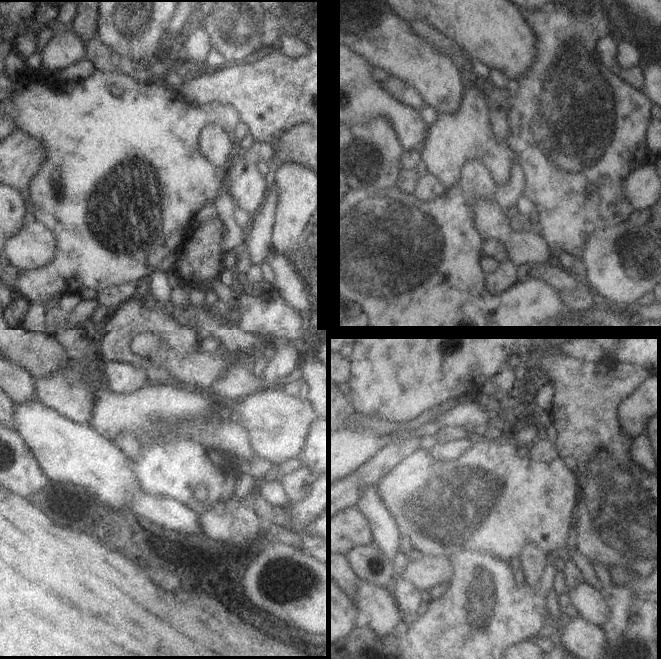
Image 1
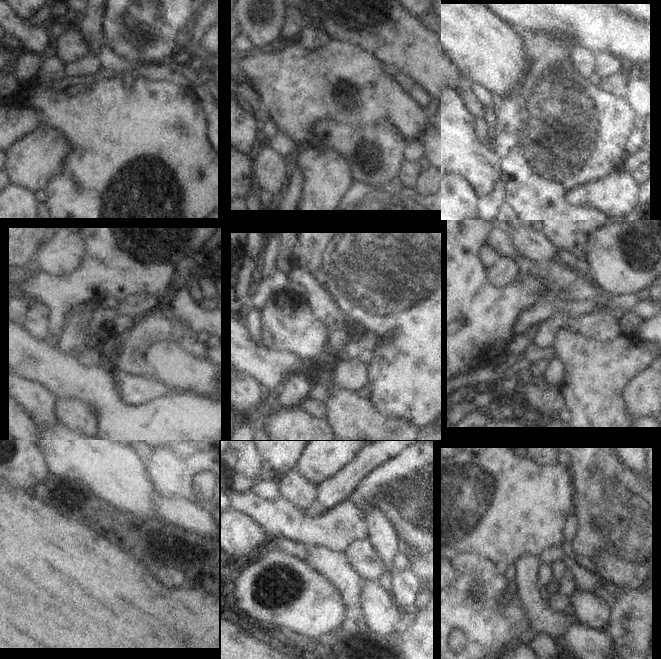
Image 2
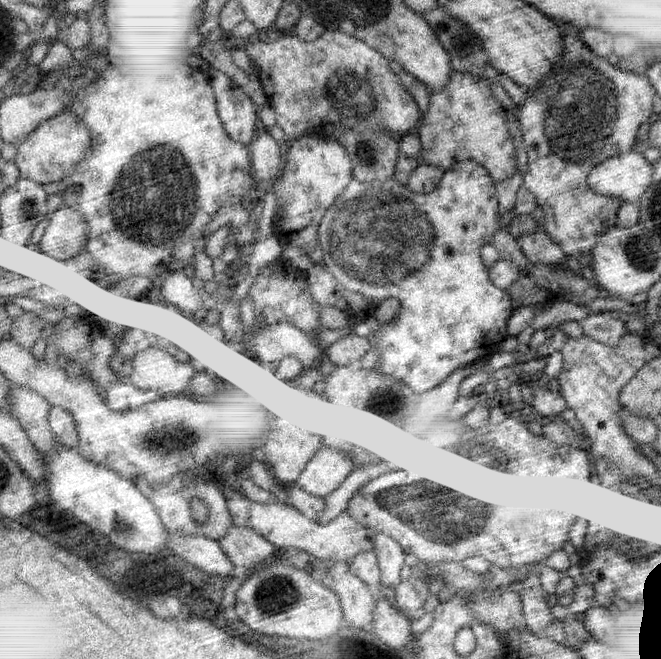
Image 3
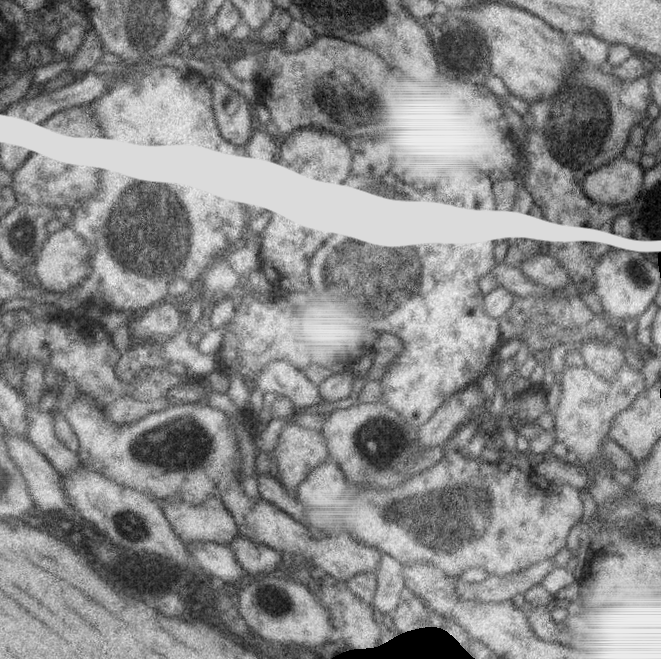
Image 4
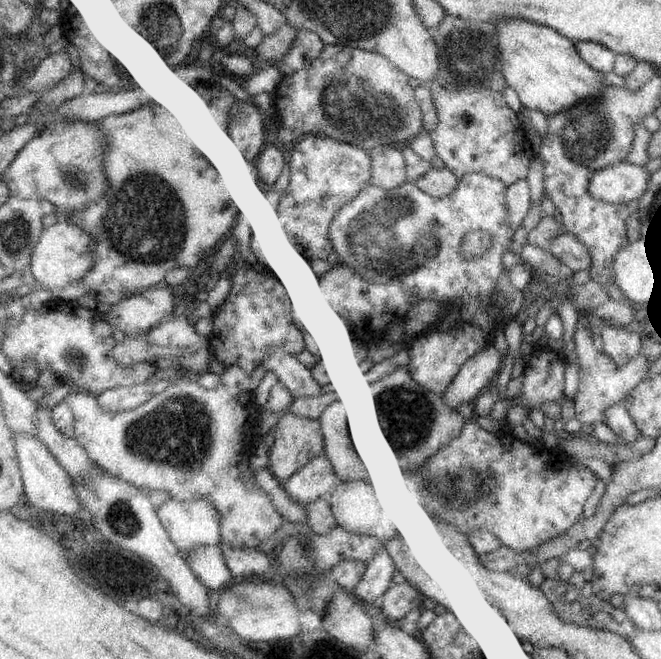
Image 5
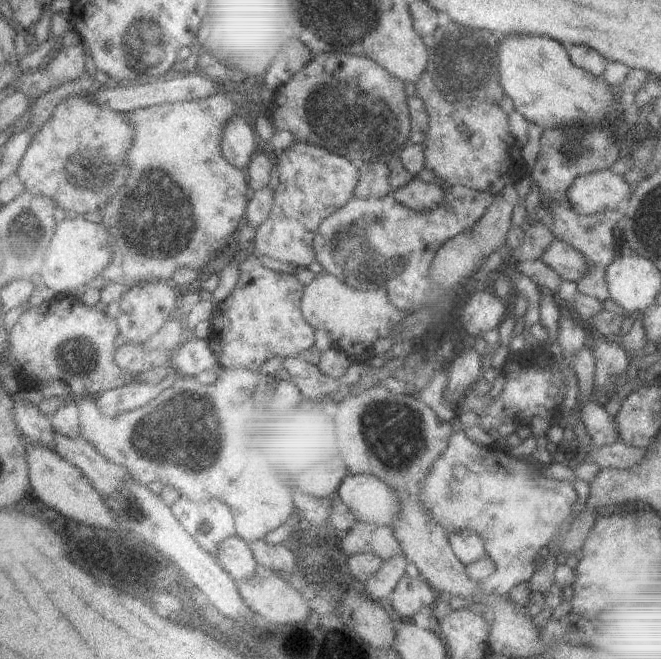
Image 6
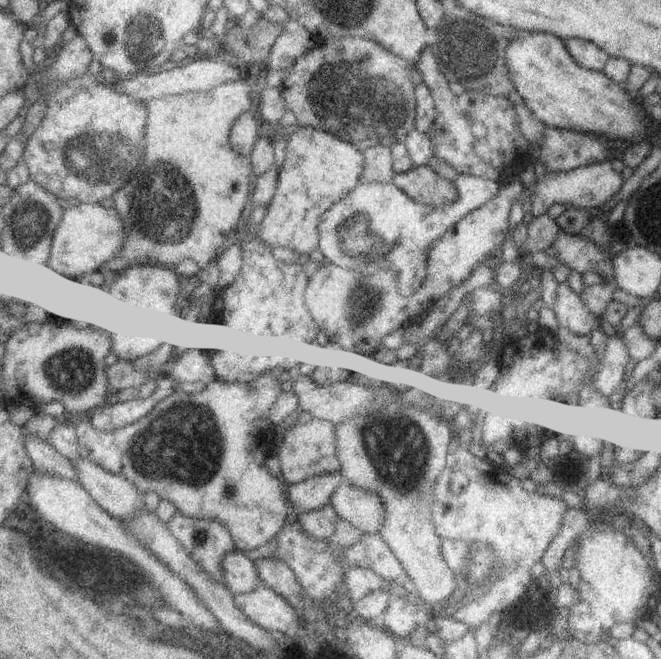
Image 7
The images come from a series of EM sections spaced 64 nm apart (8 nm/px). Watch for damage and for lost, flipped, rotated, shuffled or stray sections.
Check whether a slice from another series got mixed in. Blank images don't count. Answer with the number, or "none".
none

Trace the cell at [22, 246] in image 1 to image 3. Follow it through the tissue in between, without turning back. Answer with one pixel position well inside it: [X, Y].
[65, 236]

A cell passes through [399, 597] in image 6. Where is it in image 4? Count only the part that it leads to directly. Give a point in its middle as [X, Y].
[408, 615]

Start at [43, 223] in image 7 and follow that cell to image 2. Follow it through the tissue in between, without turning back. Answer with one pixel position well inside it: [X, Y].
[16, 210]

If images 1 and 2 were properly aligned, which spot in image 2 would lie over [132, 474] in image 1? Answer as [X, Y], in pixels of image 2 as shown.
[135, 465]

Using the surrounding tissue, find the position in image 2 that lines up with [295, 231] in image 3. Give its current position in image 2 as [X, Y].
[300, 259]

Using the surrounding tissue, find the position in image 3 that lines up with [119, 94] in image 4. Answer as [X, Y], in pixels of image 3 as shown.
[124, 92]

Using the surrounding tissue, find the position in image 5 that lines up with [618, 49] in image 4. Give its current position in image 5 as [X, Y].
[624, 57]

